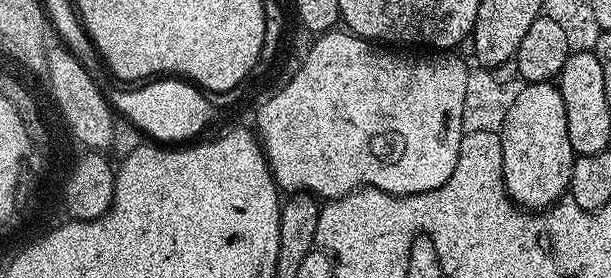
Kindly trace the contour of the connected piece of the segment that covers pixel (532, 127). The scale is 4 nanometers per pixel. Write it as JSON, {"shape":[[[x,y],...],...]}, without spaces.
{"shape":[[[546,81],[525,84],[506,112],[500,142],[504,186],[521,210],[546,210],[568,193],[574,154],[566,131],[566,103],[562,103],[562,95],[555,84]]]}

